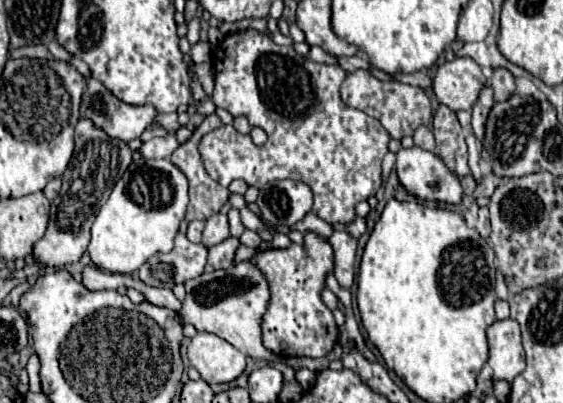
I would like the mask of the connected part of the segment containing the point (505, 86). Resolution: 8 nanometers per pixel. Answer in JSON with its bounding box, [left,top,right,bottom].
[489,68,515,100]

